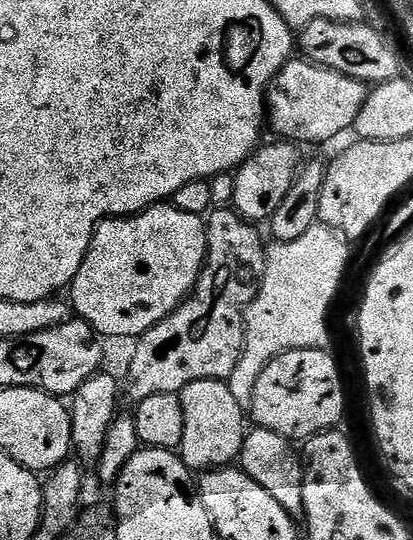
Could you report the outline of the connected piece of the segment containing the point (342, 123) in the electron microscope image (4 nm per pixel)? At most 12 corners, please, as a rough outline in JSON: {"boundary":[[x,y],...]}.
{"boundary":[[287,62],[266,92],[286,140],[349,131],[367,83]]}

